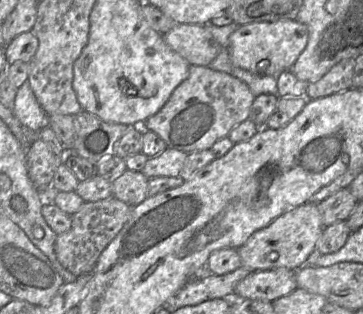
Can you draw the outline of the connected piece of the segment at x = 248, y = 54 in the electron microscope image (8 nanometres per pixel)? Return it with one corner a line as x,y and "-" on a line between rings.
294,20
256,22
240,25
229,37
227,48
235,67
257,75
278,77
292,66
305,49
309,39
306,25

